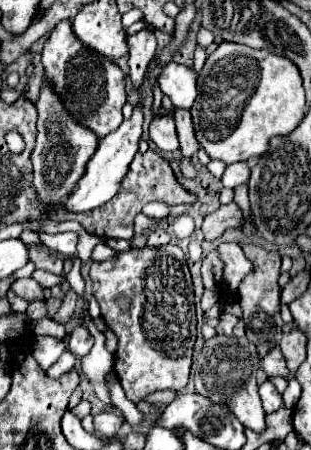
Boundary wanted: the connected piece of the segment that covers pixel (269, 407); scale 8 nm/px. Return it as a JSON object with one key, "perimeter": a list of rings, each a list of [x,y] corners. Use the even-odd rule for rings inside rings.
{"perimeter":[[[267,379],[263,385],[259,385],[259,397],[263,401],[263,409],[265,413],[273,413],[283,405],[283,399],[279,395],[279,391],[275,389],[275,385]]]}

